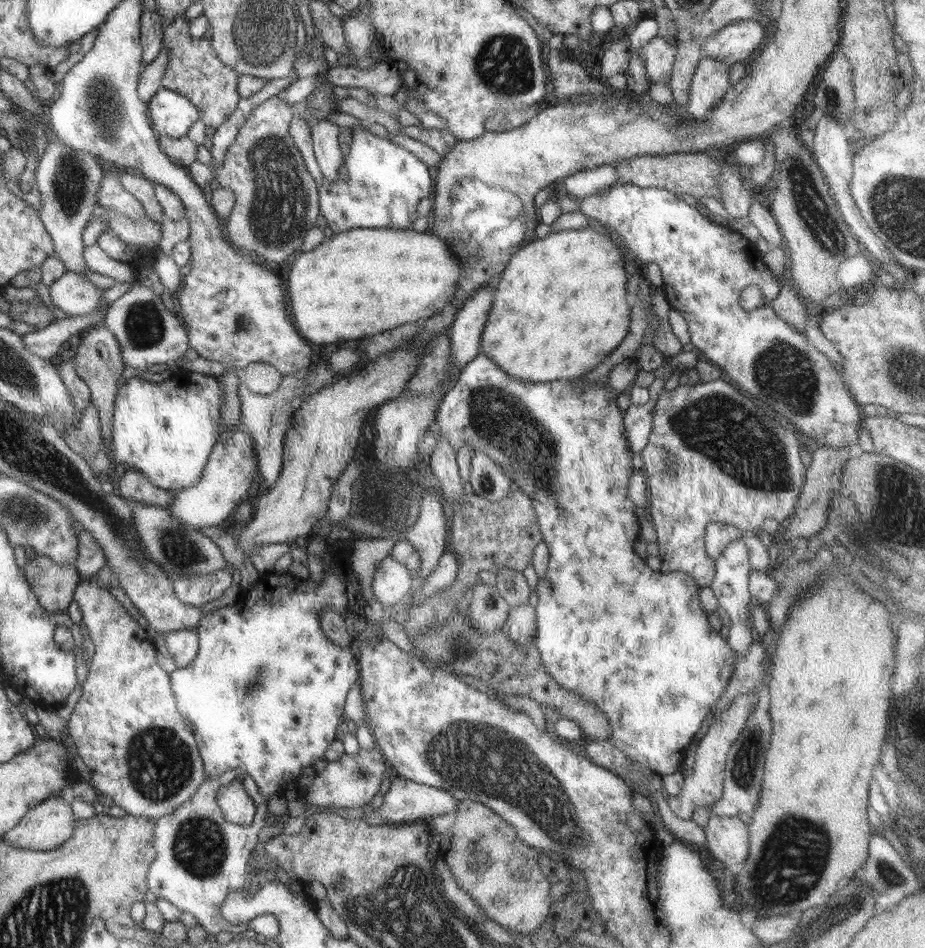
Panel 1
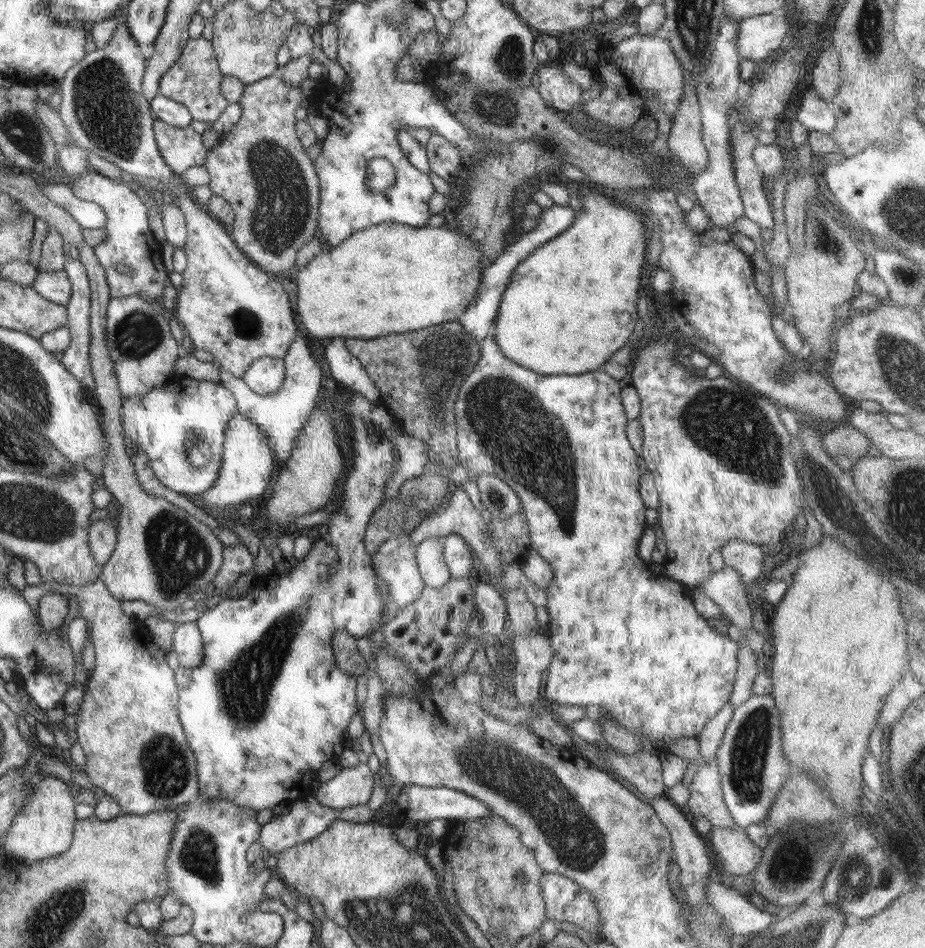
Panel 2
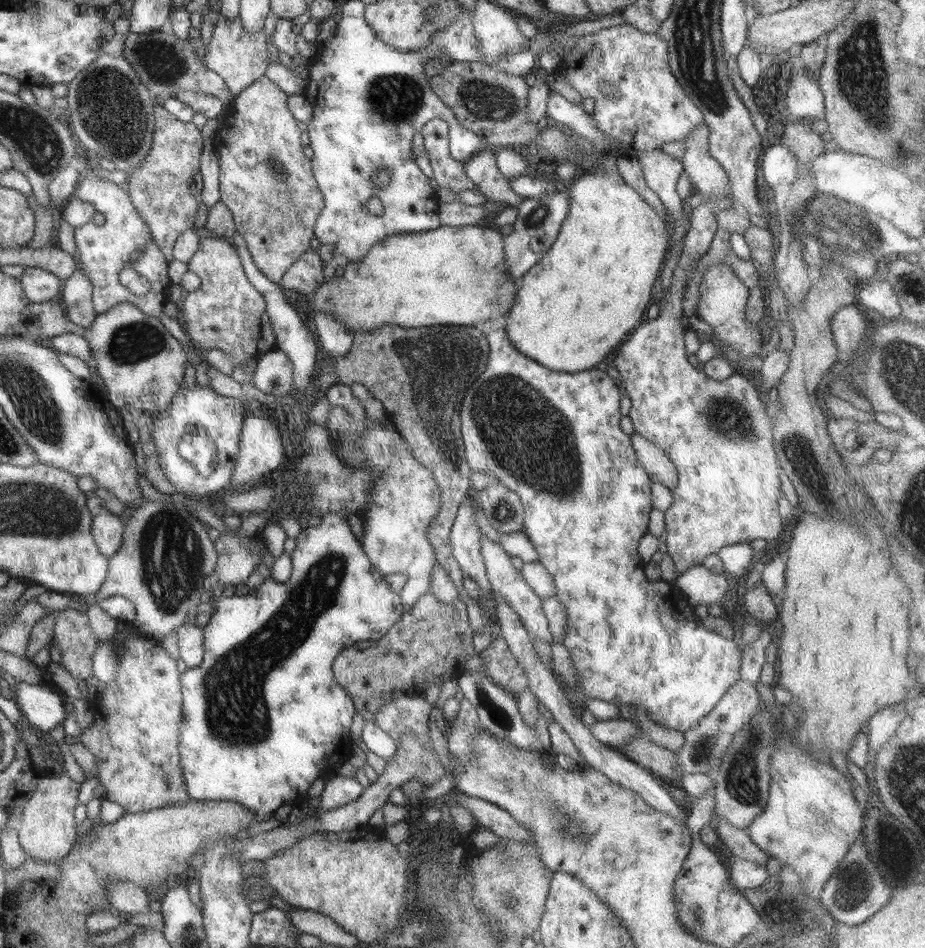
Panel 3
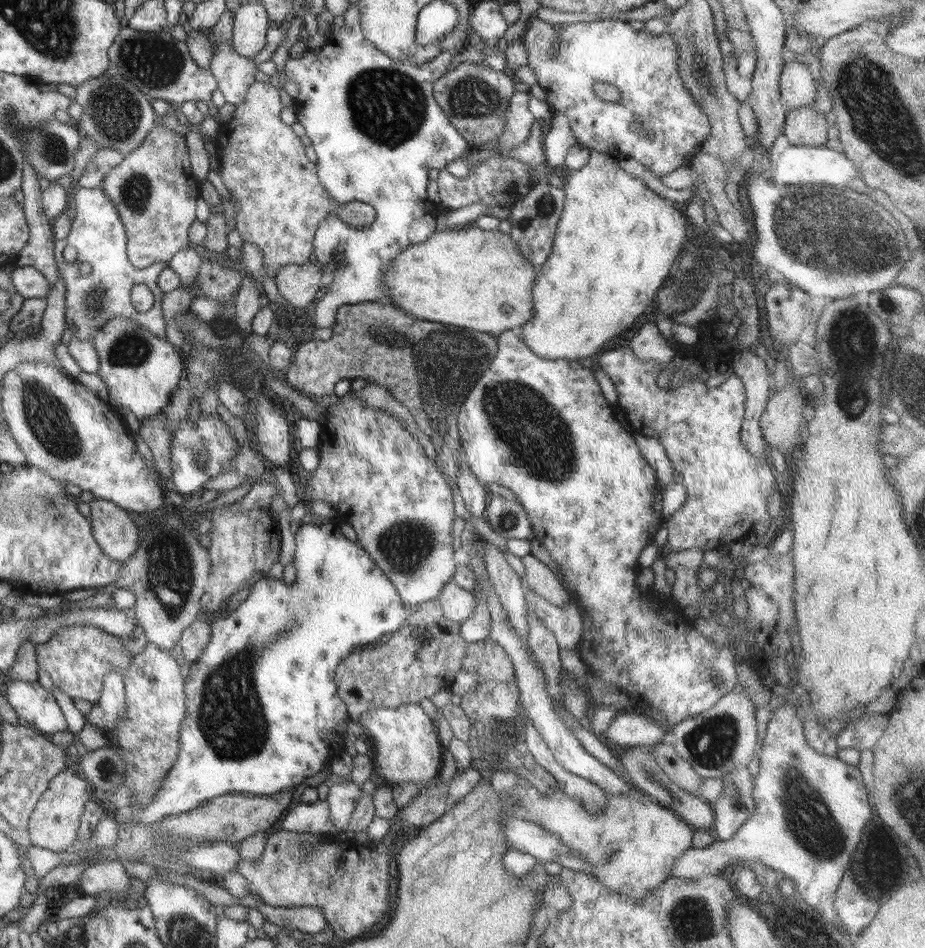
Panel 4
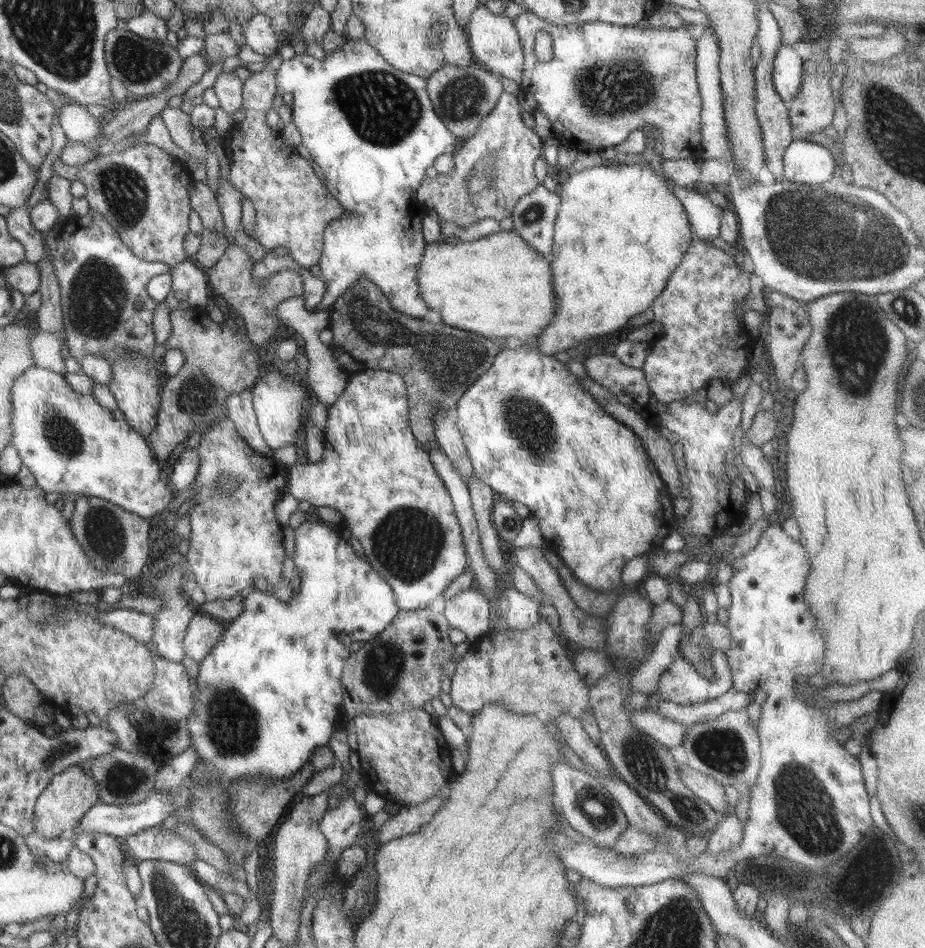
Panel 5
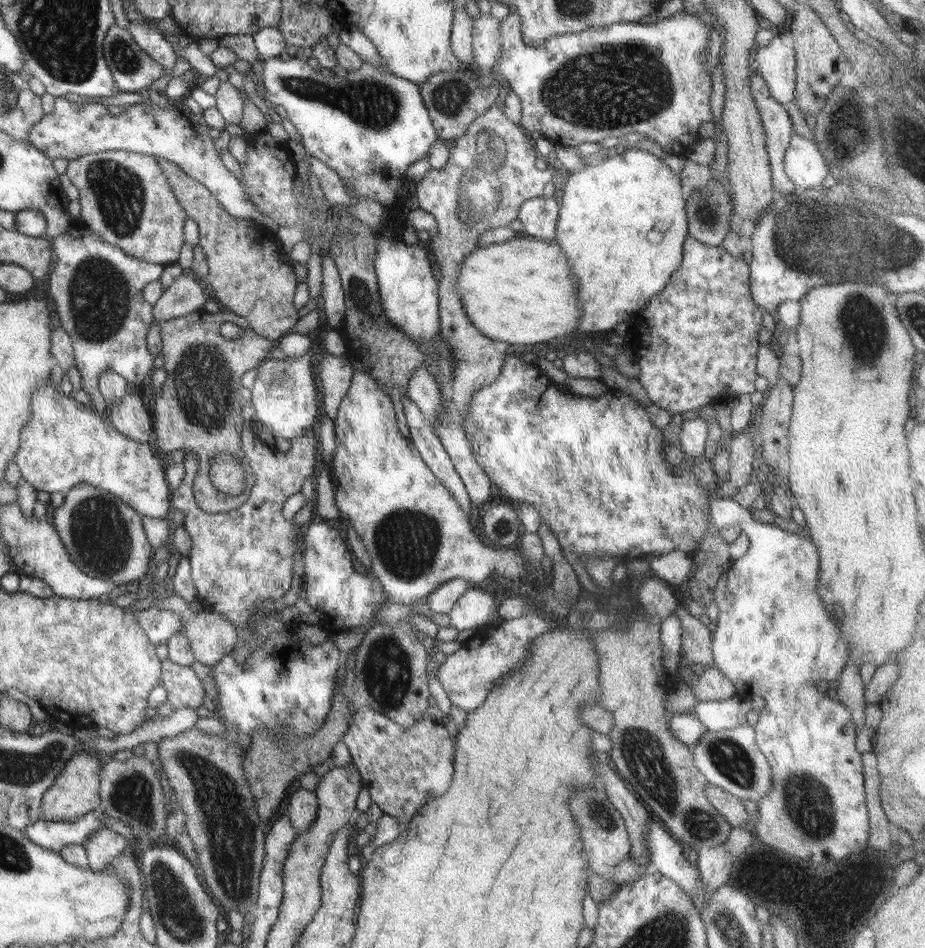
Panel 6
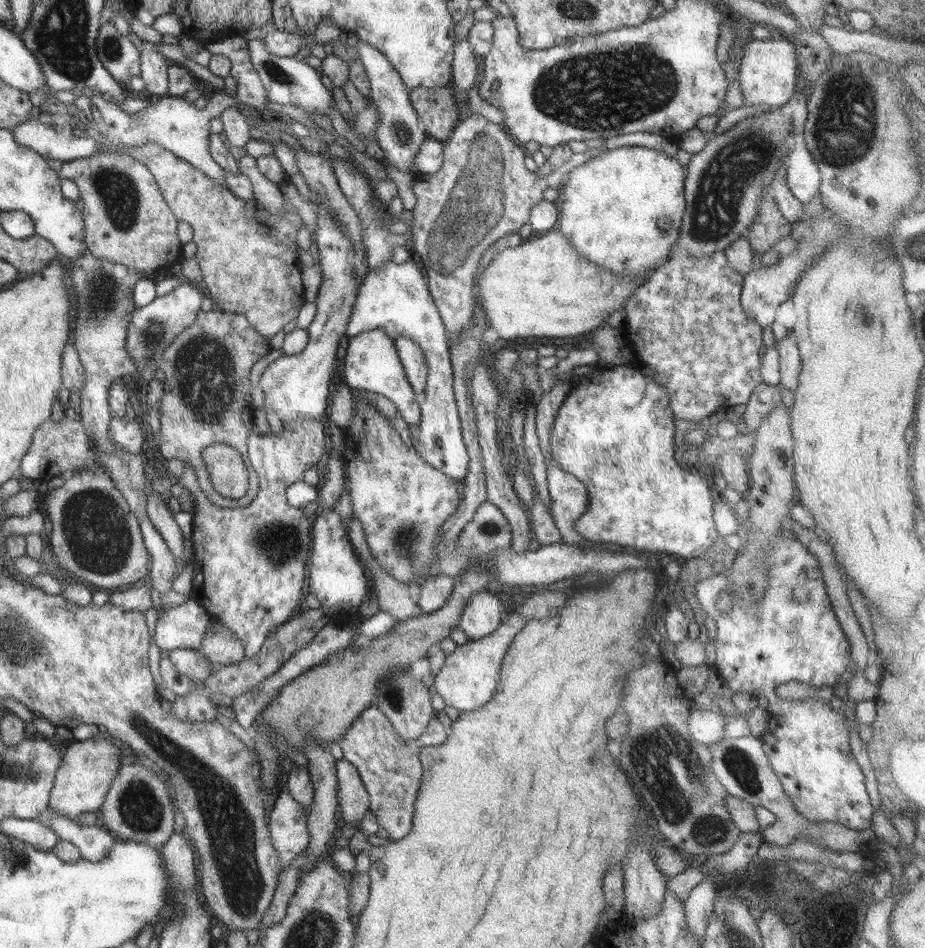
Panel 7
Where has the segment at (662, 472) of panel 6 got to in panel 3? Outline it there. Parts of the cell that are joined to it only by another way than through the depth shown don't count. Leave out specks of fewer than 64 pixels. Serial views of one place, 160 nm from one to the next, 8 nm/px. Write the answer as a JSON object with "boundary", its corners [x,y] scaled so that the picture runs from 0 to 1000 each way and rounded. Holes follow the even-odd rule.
{"boundary":[[[546,346],[536,347],[531,351],[526,352],[526,358],[529,361],[529,377],[526,380],[525,390],[520,395],[520,397],[510,405],[510,408],[506,410],[503,416],[502,423],[498,425],[498,457],[501,458],[501,467],[503,475],[503,482],[505,483],[505,488],[509,494],[509,498],[519,498],[519,499],[529,499],[534,503],[536,507],[541,507],[543,511],[547,512],[551,517],[555,517],[562,525],[566,535],[568,545],[566,552],[564,555],[564,561],[573,569],[573,572],[577,575],[577,578],[582,581],[583,593],[589,597],[589,600],[598,608],[599,616],[602,620],[602,628],[600,629],[603,633],[613,641],[613,655],[612,655],[612,669],[608,679],[615,686],[618,698],[623,704],[624,711],[626,713],[626,722],[624,724],[611,724],[611,727],[614,730],[614,736],[621,741],[621,743],[628,743],[631,735],[644,736],[649,738],[661,741],[663,744],[674,743],[677,744],[677,748],[681,748],[683,745],[693,745],[698,748],[702,756],[707,758],[709,764],[714,766],[719,766],[720,768],[726,768],[735,773],[742,773],[744,770],[748,770],[752,764],[756,764],[757,758],[760,755],[763,755],[774,744],[777,743],[777,738],[783,734],[783,731],[789,728],[790,724],[801,715],[800,704],[801,704],[801,681],[796,679],[792,674],[785,674],[781,672],[775,667],[770,667],[761,661],[757,655],[757,651],[751,647],[750,639],[744,635],[744,632],[735,624],[735,621],[729,616],[722,613],[711,612],[701,612],[696,605],[696,595],[695,591],[692,589],[691,582],[688,582],[690,578],[690,570],[694,568],[698,562],[702,561],[702,549],[701,542],[705,540],[705,518],[704,518],[704,506],[702,500],[695,495],[692,491],[692,487],[689,485],[688,478],[682,469],[682,460],[677,458],[670,449],[670,421],[672,417],[670,416],[670,409],[666,406],[663,399],[657,397],[655,391],[648,390],[645,388],[636,389],[630,391],[623,391],[615,393],[614,391],[600,391],[595,390],[586,386],[583,382],[576,381],[571,374],[564,373],[550,358],[548,348]]]}

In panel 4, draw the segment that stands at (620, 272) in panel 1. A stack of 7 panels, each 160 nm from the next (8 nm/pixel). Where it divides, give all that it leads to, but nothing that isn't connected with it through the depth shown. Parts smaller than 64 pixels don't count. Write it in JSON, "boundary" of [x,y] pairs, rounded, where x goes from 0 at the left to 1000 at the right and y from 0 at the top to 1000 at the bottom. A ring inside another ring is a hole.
{"boundary":[[[639,158],[636,171],[631,177],[619,181],[609,181],[611,210],[609,213],[609,223],[602,234],[601,247],[598,254],[598,262],[588,280],[585,280],[579,287],[579,296],[577,296],[577,305],[575,305],[577,323],[577,332],[573,340],[563,346],[563,355],[571,364],[571,367],[578,371],[584,378],[592,380],[610,379],[615,381],[625,381],[627,378],[636,378],[643,371],[646,371],[655,361],[659,360],[670,350],[679,348],[679,344],[683,344],[690,335],[701,331],[701,328],[708,322],[708,315],[716,302],[719,301],[722,291],[725,291],[730,276],[735,272],[735,268],[739,266],[747,256],[742,247],[743,227],[726,216],[725,212],[714,207],[714,205],[704,200],[692,189],[683,187],[681,182],[677,182],[668,173],[669,169],[644,158]]]}

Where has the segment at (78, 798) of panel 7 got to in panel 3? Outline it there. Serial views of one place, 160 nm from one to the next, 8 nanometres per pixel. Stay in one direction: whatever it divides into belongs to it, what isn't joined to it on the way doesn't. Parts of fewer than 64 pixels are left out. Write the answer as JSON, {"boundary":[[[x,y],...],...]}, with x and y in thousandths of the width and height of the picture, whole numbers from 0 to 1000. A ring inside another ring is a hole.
{"boundary":[[[70,814],[42,824],[41,833],[26,849],[18,870],[21,889],[31,905],[45,909],[65,909],[80,895],[80,888],[84,884],[80,865],[80,852],[84,852],[84,833],[86,827]]]}

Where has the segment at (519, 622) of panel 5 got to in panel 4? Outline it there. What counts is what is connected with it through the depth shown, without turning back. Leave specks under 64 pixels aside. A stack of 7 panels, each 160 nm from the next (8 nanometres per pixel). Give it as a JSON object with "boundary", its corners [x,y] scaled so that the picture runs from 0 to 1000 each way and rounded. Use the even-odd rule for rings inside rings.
{"boundary":[[[572,621],[568,626],[568,633],[571,641],[577,639],[582,643],[587,659],[600,669],[605,682],[625,688],[631,655],[627,640],[621,633],[610,640],[603,640]]]}

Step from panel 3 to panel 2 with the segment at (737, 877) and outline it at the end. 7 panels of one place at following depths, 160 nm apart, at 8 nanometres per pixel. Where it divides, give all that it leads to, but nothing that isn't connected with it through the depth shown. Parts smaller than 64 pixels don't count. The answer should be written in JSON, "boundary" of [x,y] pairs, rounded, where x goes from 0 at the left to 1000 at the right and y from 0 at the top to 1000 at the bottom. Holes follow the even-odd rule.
{"boundary":[[[796,869],[792,876],[772,873],[763,887],[772,895],[783,918],[798,926],[809,928],[824,907],[822,893],[809,885],[803,872]]]}

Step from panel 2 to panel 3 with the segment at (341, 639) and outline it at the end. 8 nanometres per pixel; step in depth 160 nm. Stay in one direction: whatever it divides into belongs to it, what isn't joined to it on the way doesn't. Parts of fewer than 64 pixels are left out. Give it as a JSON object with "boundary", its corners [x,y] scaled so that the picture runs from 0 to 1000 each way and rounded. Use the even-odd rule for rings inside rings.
{"boundary":[[[466,624],[457,627],[450,637],[440,641],[432,654],[413,673],[406,682],[387,685],[385,680],[375,681],[360,696],[360,710],[363,719],[377,732],[395,762],[403,762],[412,745],[427,735],[457,734],[468,722],[478,724],[479,719],[494,715],[503,706],[502,700],[512,692],[511,665],[506,657],[504,638],[497,632],[489,637],[476,635]]]}

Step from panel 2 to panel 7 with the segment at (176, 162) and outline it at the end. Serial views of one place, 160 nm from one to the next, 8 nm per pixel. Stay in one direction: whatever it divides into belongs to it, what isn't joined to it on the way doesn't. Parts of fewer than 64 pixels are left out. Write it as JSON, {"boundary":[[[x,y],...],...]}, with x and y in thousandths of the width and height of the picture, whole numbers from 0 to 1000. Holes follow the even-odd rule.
{"boundary":[[[104,161],[95,167],[66,171],[65,188],[79,190],[88,200],[95,265],[108,274],[134,280],[147,288],[181,287],[197,274],[198,257],[191,248],[194,232],[181,216],[160,176],[137,162]]]}

